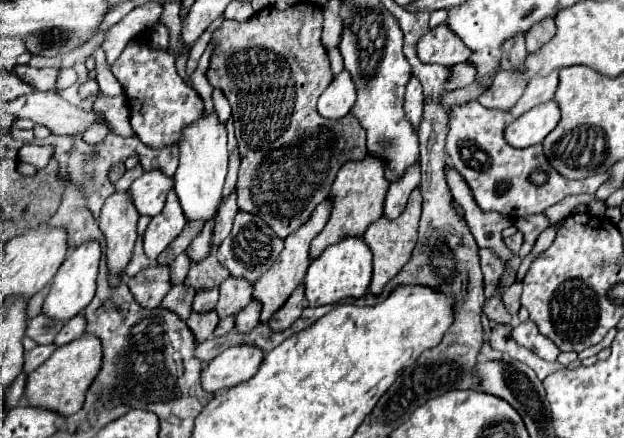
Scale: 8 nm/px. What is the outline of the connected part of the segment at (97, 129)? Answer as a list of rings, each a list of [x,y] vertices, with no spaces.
[[[96,111],[96,123],[92,123],[92,127],[88,129],[88,143],[92,143],[92,145],[100,143],[100,141],[106,137],[106,133],[108,133],[102,117],[104,117],[104,115],[102,115],[100,111]]]

